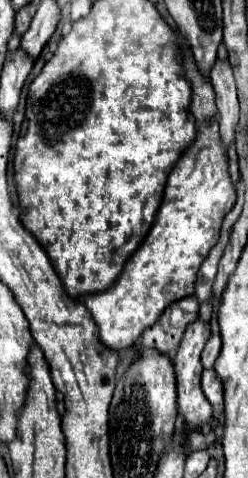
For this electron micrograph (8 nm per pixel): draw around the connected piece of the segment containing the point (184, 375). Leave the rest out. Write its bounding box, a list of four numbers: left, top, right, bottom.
[173,319,213,429]

